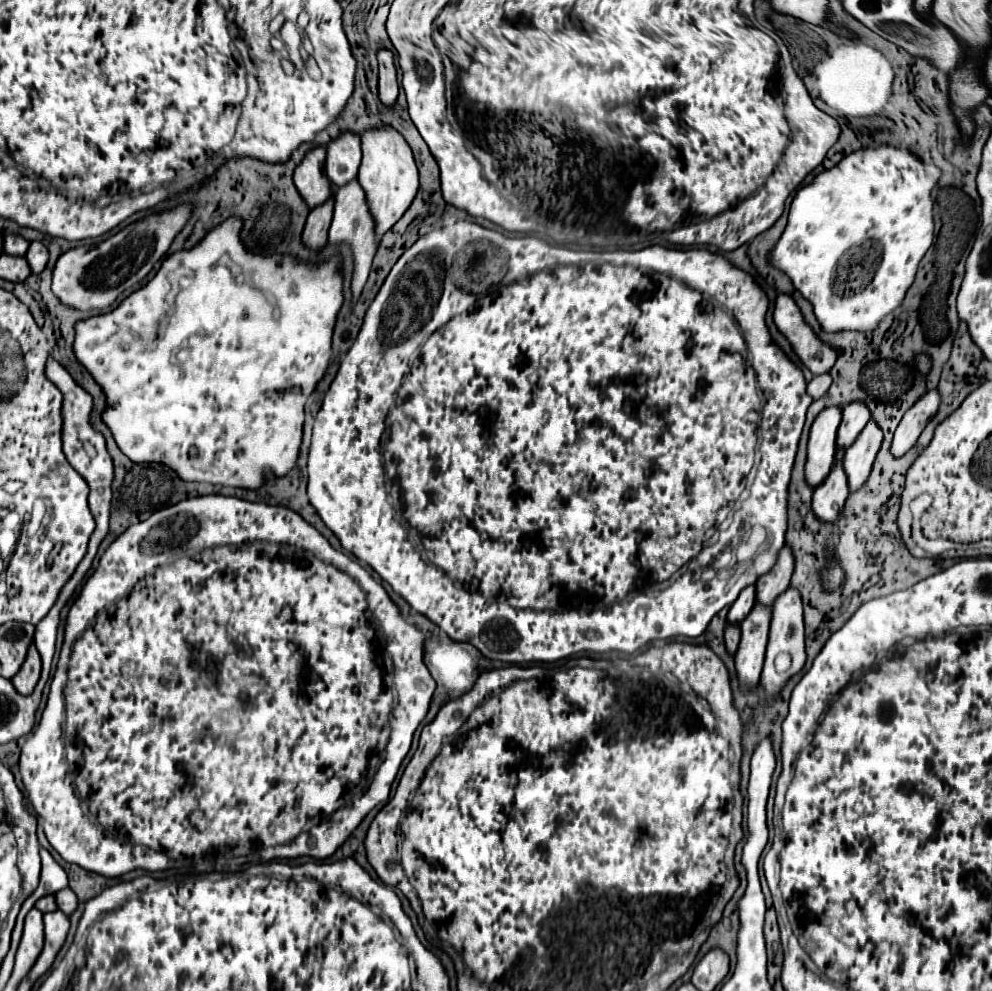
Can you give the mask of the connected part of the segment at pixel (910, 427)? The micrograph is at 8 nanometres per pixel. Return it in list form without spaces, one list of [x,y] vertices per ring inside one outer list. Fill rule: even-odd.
[[[938,389],[924,393],[902,417],[894,439],[892,439],[892,455],[900,457],[904,455],[914,443],[918,441],[918,435],[924,431],[928,421],[934,417],[934,413],[940,407],[940,393]]]

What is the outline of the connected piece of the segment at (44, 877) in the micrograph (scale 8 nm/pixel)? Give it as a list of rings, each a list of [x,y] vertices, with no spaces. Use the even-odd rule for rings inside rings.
[[[44,847],[40,849],[40,857],[42,857],[42,875],[40,875],[40,887],[36,891],[56,893],[56,891],[68,887],[66,871],[54,861],[54,857]]]

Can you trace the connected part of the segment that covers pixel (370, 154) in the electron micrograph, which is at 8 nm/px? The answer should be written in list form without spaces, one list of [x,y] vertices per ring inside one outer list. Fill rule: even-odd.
[[[370,129],[362,135],[362,165],[358,183],[366,193],[368,209],[374,217],[374,235],[380,243],[382,235],[406,213],[418,191],[418,169],[404,137],[394,129]]]

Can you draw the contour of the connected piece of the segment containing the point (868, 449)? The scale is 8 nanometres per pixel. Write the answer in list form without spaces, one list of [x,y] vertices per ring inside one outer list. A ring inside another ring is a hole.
[[[870,421],[866,425],[866,429],[858,435],[858,441],[854,441],[854,445],[850,449],[846,449],[842,467],[848,477],[850,493],[858,491],[866,483],[866,479],[872,471],[874,457],[880,449],[880,443],[882,443],[882,431],[878,429],[878,425],[874,421]]]

